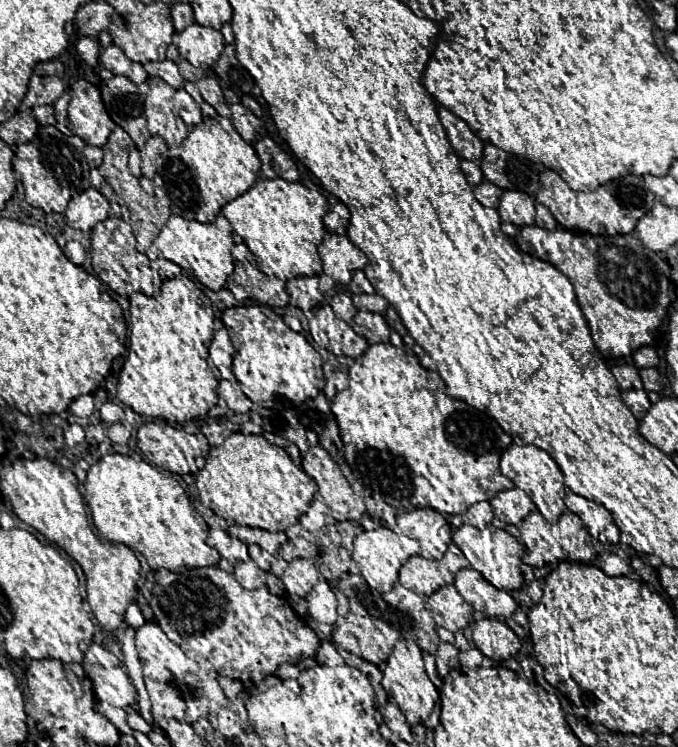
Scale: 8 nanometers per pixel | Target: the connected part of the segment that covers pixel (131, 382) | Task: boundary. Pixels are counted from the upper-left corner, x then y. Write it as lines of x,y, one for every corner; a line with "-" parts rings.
179,277
163,281
161,293
157,297
149,297
145,293
131,293
129,305
129,353
118,375
117,399
139,415
165,419
173,424
204,419
219,399
217,381
211,377
207,367
207,345
215,333
215,315
209,297
201,289
197,289
191,279

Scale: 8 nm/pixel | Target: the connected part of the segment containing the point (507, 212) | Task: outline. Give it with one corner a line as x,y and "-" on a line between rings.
505,191
499,201
499,217
517,227
533,225
535,221
535,201
527,193

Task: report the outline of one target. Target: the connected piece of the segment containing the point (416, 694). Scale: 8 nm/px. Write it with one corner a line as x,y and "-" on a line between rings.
403,639
393,647
393,651
387,659
385,671
383,671
381,685
387,691
387,695
391,695
395,699
395,705
401,709
401,713
409,725
425,723
429,719
435,703
439,701
439,691
435,689
435,685
425,675
421,649
417,647
417,643
413,639

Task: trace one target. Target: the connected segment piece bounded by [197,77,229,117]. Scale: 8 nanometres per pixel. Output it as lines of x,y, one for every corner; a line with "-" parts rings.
205,77
197,83
197,87
199,87
201,97
203,97
219,115
229,117
229,107
227,107
225,101
223,101
222,89
217,78

